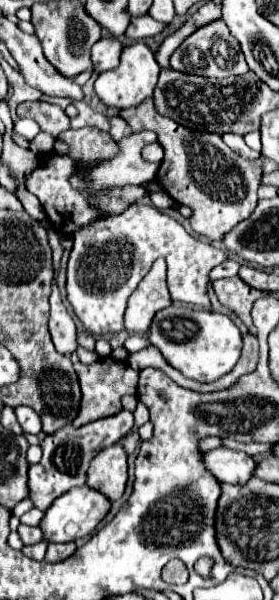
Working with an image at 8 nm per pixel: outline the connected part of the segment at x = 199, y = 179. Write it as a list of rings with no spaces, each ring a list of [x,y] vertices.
[[[152,98],[144,100],[136,108],[120,110],[118,116],[126,120],[132,132],[154,130],[158,134],[158,142],[162,144],[166,154],[156,174],[156,182],[176,204],[192,208],[190,224],[196,234],[202,234],[210,240],[222,240],[222,236],[232,226],[252,214],[258,202],[256,190],[260,186],[262,160],[244,160],[226,144],[222,144],[220,134],[194,132],[176,124],[174,120],[168,120],[166,116],[156,112]]]

